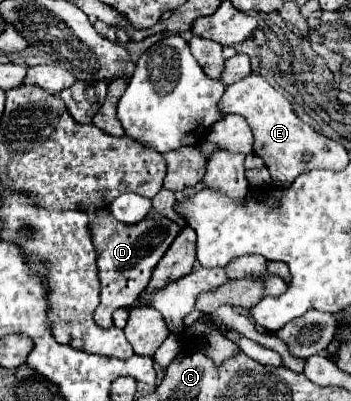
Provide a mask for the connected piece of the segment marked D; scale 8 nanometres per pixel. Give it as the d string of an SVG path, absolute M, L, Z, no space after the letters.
M88 209L86 215L90 219L92 241L100 253L98 271L102 281L102 293L100 293L100 305L94 311L94 321L100 327L112 327L114 309L134 303L136 297L146 289L156 263L162 259L162 255L172 245L172 239L180 233L182 227L176 221L170 221L166 217L160 219L146 217L136 225L122 225L114 217L106 215L106 211Z

